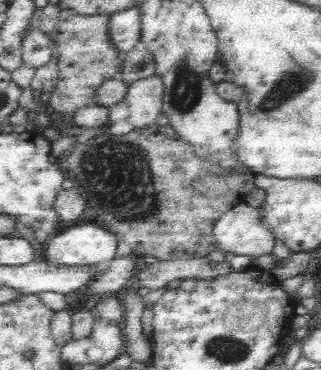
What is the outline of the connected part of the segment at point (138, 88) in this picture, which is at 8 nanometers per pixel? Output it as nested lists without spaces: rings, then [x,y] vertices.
[[[156,73],[128,86],[125,99],[110,107],[110,123],[129,121],[139,131],[160,121],[164,85]]]

